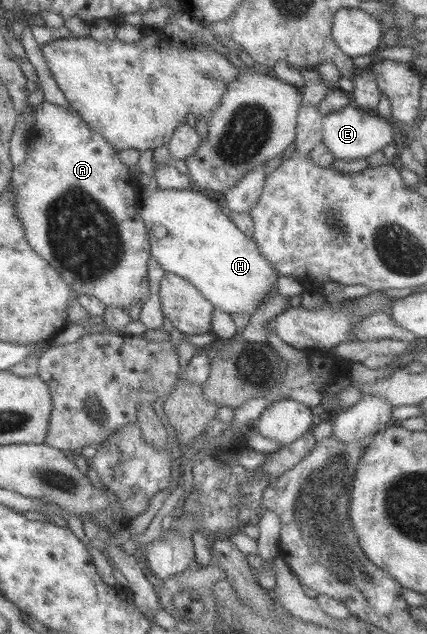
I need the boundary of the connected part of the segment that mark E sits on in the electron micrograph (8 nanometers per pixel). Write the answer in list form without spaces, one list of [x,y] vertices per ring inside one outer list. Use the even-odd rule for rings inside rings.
[[[354,104],[329,114],[324,117],[323,143],[334,153],[338,159],[358,160],[368,158],[380,150],[384,150],[388,144],[394,141],[394,130],[392,130],[392,119],[384,118],[377,113],[360,109]]]

